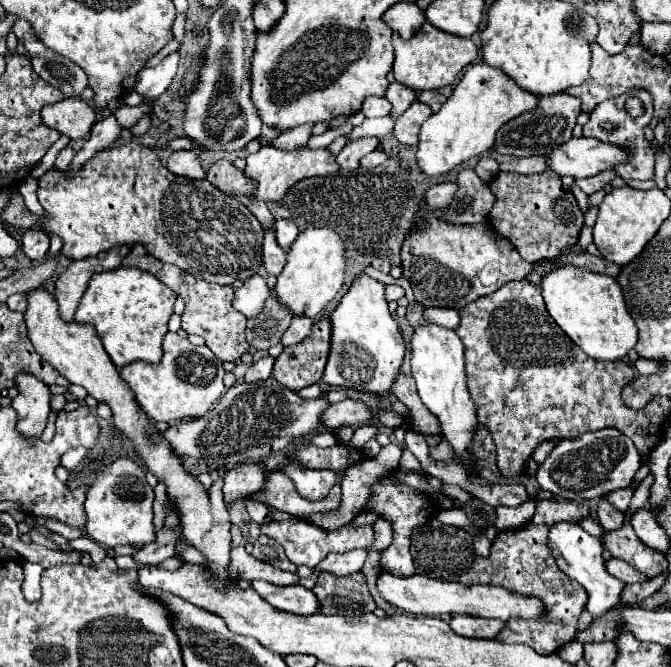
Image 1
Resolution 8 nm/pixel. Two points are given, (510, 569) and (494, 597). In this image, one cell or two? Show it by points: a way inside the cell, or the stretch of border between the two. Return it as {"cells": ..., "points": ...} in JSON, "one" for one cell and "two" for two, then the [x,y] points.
{"cells":"two","points":[[459,581],[461,584],[466,585],[495,585],[496,587],[510,589],[514,593],[522,593],[522,595],[528,597],[538,597],[539,600]]}

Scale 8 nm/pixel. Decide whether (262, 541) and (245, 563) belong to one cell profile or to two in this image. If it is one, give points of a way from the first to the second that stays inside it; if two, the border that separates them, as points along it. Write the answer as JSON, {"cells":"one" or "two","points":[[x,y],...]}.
{"cells":"two","points":[[252,554],[257,560],[271,564],[271,566],[279,568],[279,570],[292,572],[293,574],[297,573]]}

